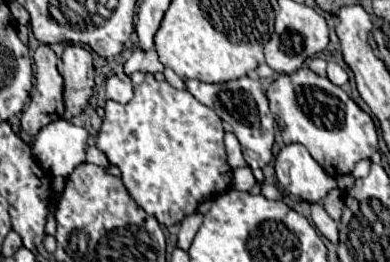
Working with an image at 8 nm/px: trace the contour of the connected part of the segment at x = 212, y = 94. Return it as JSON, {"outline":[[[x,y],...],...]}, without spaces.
{"outline":[[[249,76],[223,82],[223,84],[205,84],[199,80],[187,80],[187,90],[205,106],[215,110],[215,114],[233,126],[235,136],[243,146],[243,156],[252,169],[265,168],[273,160],[273,142],[275,142],[275,120],[269,112],[265,92],[261,84]]]}

